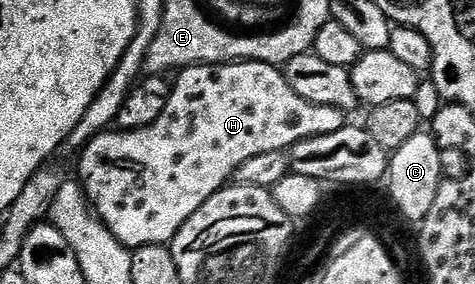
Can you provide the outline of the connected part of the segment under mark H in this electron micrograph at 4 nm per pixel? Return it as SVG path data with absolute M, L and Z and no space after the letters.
M243 60L232 64L197 64L191 68L181 69L177 73L178 81L175 79L172 84L172 91L168 98L168 106L164 108L164 114L152 122L152 126L144 126L135 132L123 132L121 130L107 130L101 132L99 136L94 136L86 143L82 149L78 160L77 179L82 188L86 191L86 199L90 201L91 208L94 209L99 220L106 225L106 228L122 243L123 246L131 250L152 246L153 244L169 245L173 241L174 235L182 229L184 222L208 202L221 188L227 187L237 177L240 166L248 162L248 158L256 158L259 154L268 154L268 150L289 150L296 142L316 138L324 134L336 134L336 130L347 127L347 113L336 110L332 106L316 106L312 102L304 102L292 86L288 86L282 68L273 68L271 64L261 64L255 60Z

